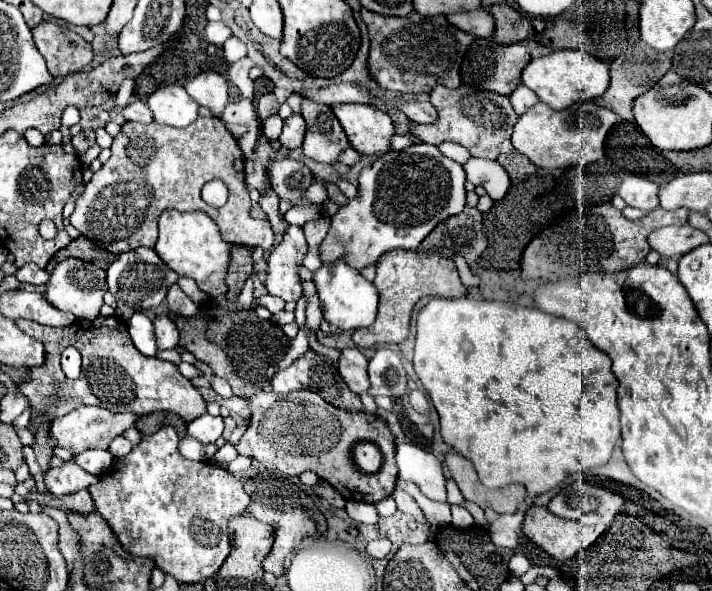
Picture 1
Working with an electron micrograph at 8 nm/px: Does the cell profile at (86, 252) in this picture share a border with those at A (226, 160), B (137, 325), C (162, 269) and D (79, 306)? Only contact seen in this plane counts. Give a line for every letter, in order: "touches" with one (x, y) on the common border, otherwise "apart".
A: touches (97, 245)
B: apart
C: touches (112, 262)
D: touches (81, 260)

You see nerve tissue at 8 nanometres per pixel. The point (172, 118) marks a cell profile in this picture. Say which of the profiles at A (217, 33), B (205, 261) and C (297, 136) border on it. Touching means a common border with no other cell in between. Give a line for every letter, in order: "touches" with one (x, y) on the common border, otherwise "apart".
A: apart
B: apart
C: apart

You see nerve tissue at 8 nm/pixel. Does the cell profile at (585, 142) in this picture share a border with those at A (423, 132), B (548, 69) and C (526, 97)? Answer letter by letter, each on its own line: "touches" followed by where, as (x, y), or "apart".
A: touches (518, 150)
B: touches (564, 108)
C: touches (529, 108)

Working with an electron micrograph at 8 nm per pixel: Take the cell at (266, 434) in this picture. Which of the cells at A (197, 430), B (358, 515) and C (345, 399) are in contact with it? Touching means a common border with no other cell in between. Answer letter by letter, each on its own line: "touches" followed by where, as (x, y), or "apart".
A: apart
B: touches (361, 501)
C: touches (319, 396)

